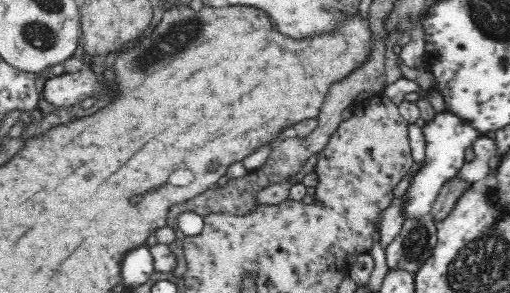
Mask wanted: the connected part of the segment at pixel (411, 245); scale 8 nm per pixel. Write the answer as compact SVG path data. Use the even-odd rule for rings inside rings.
M431 214L417 220L406 220L400 233L385 247L388 271L404 270L415 275L435 248L437 226Z

